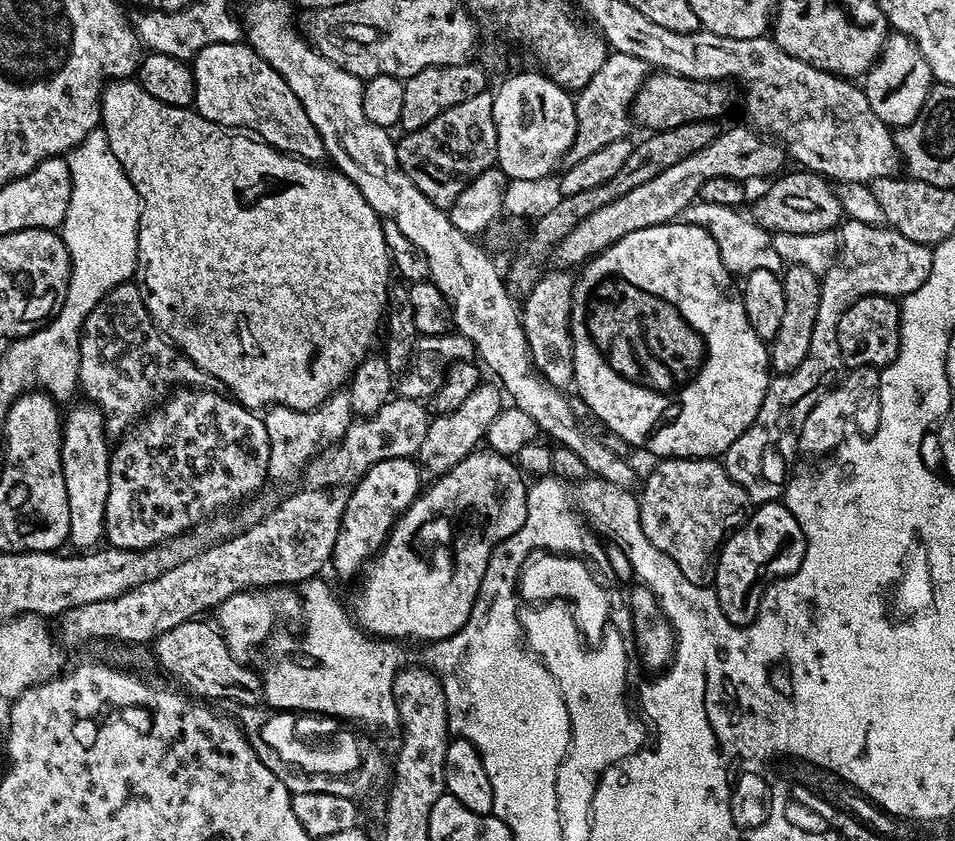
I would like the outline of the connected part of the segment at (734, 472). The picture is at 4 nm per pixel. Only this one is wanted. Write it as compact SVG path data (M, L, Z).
M845 219L838 228L838 251L832 265L822 273L818 318L814 324L814 338L806 358L791 372L773 375L766 394L760 397L760 409L750 426L736 441L728 445L722 457L724 469L746 490L753 505L770 504L783 497L790 479L788 467L798 456L802 422L806 414L830 389L840 383L846 372L842 354L838 350L838 322L842 314L863 296L909 296L926 278L930 278L932 248L927 244L910 242L895 228L877 226Z

